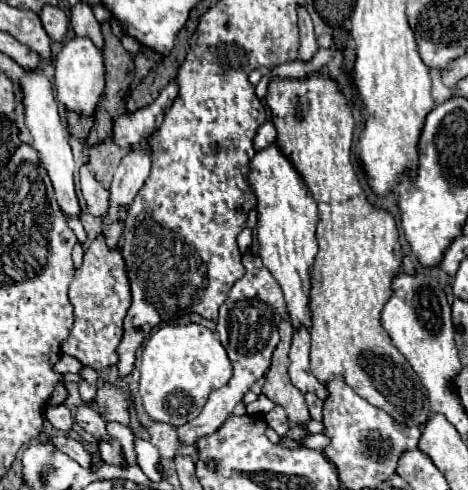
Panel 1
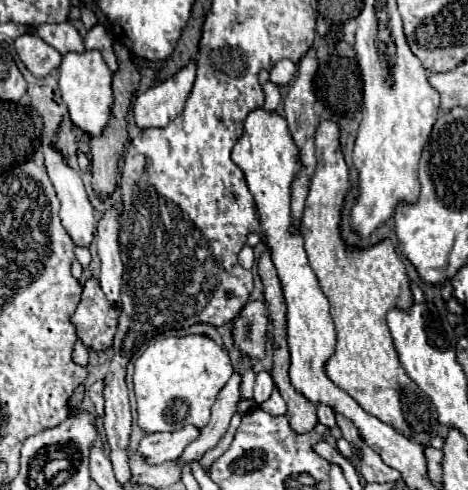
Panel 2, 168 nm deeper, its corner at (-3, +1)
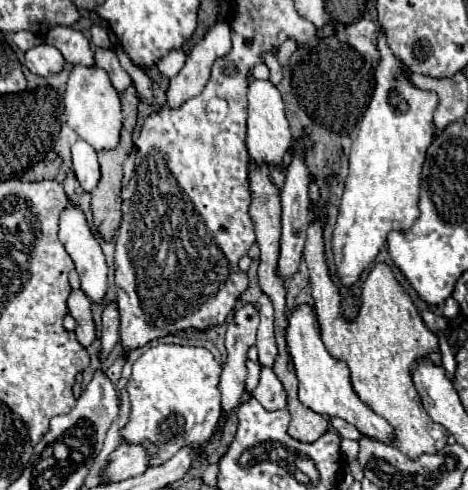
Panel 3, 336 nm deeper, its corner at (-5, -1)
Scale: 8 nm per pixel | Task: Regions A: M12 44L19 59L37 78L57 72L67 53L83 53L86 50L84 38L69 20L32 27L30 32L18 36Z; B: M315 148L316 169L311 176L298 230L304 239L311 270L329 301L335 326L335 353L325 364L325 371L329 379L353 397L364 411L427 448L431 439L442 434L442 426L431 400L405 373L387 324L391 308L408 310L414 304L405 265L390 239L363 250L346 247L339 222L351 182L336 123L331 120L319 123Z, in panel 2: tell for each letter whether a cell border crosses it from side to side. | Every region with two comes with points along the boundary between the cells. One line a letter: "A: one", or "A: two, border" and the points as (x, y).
A: two, border (30, 32), (37, 34), (62, 56)
B: one

